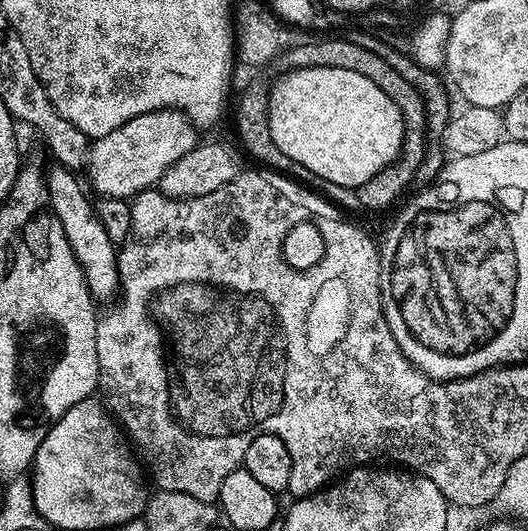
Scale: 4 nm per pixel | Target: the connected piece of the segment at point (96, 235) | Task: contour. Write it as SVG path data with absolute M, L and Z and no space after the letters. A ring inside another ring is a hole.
M48 167L45 172L51 210L61 222L65 236L69 238L69 246L73 246L73 254L83 267L87 288L91 291L92 297L99 302L107 299L110 301L119 292L119 253L116 241L105 232L105 226L101 226L101 218L95 212L92 197L87 197L88 189L84 181L79 181L75 177L78 175L70 168L54 167ZM111 295L113 296L110 298Z

